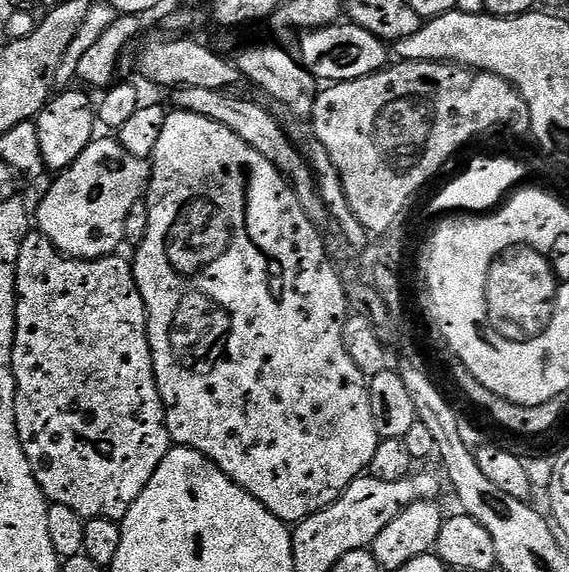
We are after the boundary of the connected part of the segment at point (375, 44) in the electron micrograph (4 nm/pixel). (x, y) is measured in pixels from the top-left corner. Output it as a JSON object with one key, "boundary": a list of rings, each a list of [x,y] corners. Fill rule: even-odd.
{"boundary":[[[336,22],[327,24],[324,28],[312,28],[304,31],[299,40],[299,52],[297,59],[304,68],[309,70],[309,74],[315,77],[319,82],[330,82],[331,84],[340,84],[349,82],[357,78],[365,78],[373,75],[374,72],[381,72],[388,67],[387,52],[389,56],[388,45],[379,36],[374,36],[369,30],[350,22]]]}

